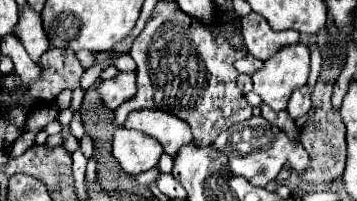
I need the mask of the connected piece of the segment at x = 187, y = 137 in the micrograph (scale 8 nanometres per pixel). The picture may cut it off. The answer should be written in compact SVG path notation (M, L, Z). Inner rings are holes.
M135 110L127 116L125 128L155 136L169 156L175 156L183 144L193 140L189 124L163 110Z

